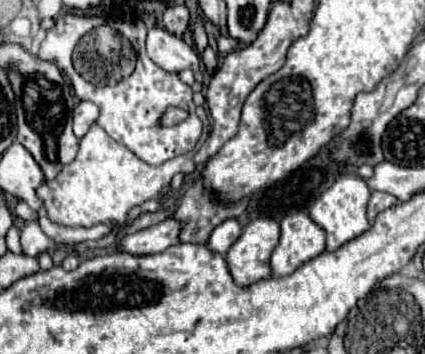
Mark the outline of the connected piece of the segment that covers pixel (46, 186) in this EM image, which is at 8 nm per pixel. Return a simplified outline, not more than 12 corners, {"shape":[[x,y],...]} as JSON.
{"shape":[[98,124],[74,162],[36,194],[52,222],[122,224],[174,174],[194,149],[160,166],[136,158]]}

